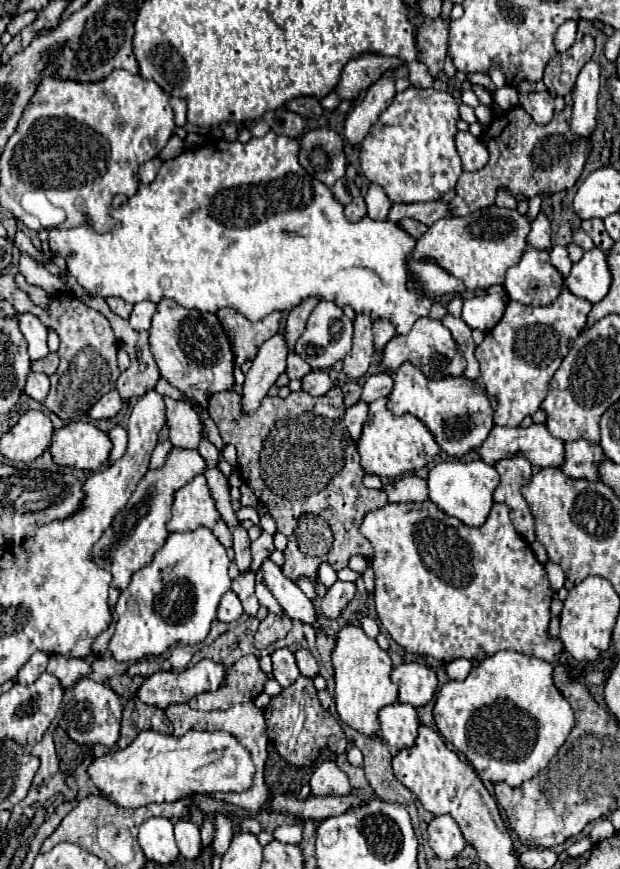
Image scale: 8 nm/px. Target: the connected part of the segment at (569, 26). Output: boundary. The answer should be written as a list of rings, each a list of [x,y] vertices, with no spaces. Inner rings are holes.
[[[573,19],[565,21],[555,33],[557,51],[567,51],[567,47],[571,47],[575,43],[575,35],[577,35],[577,21],[573,21]]]

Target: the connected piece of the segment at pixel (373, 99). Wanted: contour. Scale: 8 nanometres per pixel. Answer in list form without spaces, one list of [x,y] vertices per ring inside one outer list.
[[[381,77],[377,83],[373,83],[367,89],[367,95],[361,103],[357,103],[349,113],[345,121],[345,139],[353,145],[361,143],[375,123],[379,119],[381,111],[391,105],[391,99],[395,97],[395,79],[393,77]]]

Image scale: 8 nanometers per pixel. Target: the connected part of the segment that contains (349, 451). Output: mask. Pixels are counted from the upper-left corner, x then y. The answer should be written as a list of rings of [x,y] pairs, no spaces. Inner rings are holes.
[[[333,387],[321,397],[313,397],[305,391],[289,393],[287,399],[265,397],[255,415],[241,413],[239,393],[223,391],[209,399],[207,411],[217,423],[223,441],[237,447],[243,481],[269,509],[277,523],[277,531],[289,539],[283,551],[285,563],[281,567],[285,577],[291,581],[307,577],[311,583],[317,583],[317,569],[321,563],[329,563],[339,571],[347,567],[347,559],[353,555],[371,559],[373,547],[359,533],[359,525],[367,511],[383,507],[387,497],[383,489],[367,489],[363,485],[365,471],[359,463],[357,447],[343,425],[345,407],[339,387]],[[303,513],[317,513],[329,521],[335,541],[327,555],[309,557],[299,551],[293,529],[297,527],[297,517]]]

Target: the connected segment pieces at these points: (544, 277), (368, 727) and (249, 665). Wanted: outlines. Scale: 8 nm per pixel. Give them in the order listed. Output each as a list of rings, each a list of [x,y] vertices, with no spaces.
[[[529,247],[523,255],[523,259],[519,261],[519,265],[511,267],[507,271],[507,277],[505,277],[505,291],[509,295],[509,299],[515,299],[519,303],[525,303],[525,305],[533,305],[533,307],[543,307],[543,305],[551,305],[561,289],[565,287],[563,285],[563,275],[553,267],[551,263],[551,257],[549,257],[551,249],[535,249],[535,247]]]
[[[345,625],[337,635],[337,647],[331,659],[333,659],[333,669],[335,669],[335,705],[337,705],[337,713],[341,721],[359,733],[375,737],[379,733],[379,717],[377,717],[379,709],[385,705],[393,705],[397,701],[397,685],[389,677],[393,669],[389,653],[383,651],[375,639],[367,637],[359,625]]]
[[[245,655],[227,671],[227,683],[219,691],[197,695],[189,705],[197,711],[225,711],[231,705],[253,701],[267,683],[267,675],[261,671],[255,655]]]

